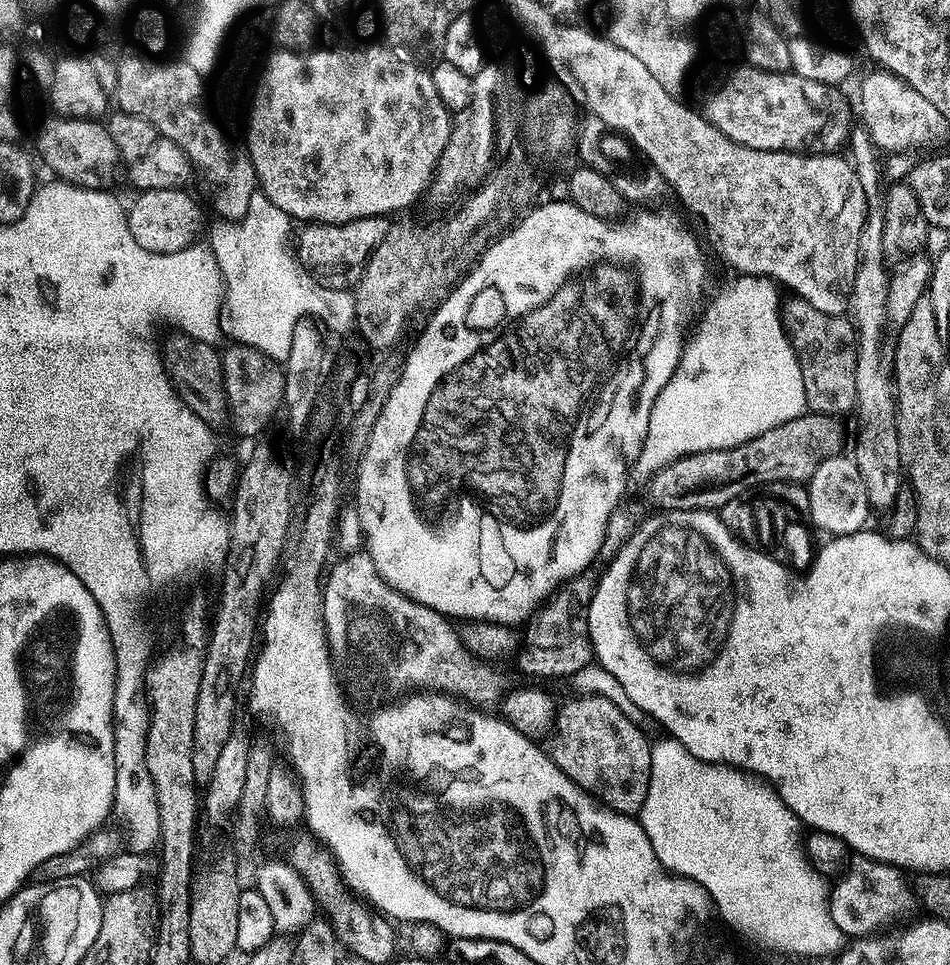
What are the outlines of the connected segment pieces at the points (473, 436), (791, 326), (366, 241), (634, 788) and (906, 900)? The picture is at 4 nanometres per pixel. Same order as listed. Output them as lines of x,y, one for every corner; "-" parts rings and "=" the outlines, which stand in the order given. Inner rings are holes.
549,199
547,203
536,204
521,224
513,223
501,240
493,239
483,249
484,257
482,252
471,271
427,317
428,325
402,363
400,380
390,390
368,443
362,448
364,457
356,472
356,516
368,543
367,554
376,564
376,573
414,602
430,606
430,610
449,618
457,616
460,622
493,620
495,624
521,625
537,611
545,597
585,571
588,563
600,556
610,514
621,507
624,487
630,484
632,463
646,442
650,410
654,410
658,394
662,394
680,364
686,345
684,331
708,276
704,252
691,230
664,212
636,210
629,220
604,219
568,200
-
544,552
548,552
548,568
539,568
536,564
543,562
=
793,299
793,304
786,310
785,327
788,336
796,348
796,355
802,366
803,385
806,389
807,409
815,415
840,417
840,414
851,413
856,406
857,387
855,385
855,371
857,369
857,327
847,315
835,316
822,314
822,310
814,310
805,300
=
387,216
358,218
345,224
303,225
300,237
295,237
294,253
302,268
306,269
324,287
351,289
364,273
370,254
386,238
390,220
=
576,694
573,700
557,707
550,729
550,755
558,770
603,807
631,817
635,817
646,802
652,753
650,740
636,723
606,698
=
859,854
853,855
849,859
843,872
839,873
838,879
831,885
828,893
828,905
830,906
830,918
834,918
834,923
838,930
844,932
848,938
863,938
879,933
887,929
891,920
896,920
899,916
904,916
914,908
914,897
909,883
905,880
905,873
892,864
883,864
877,860
871,860
868,856

